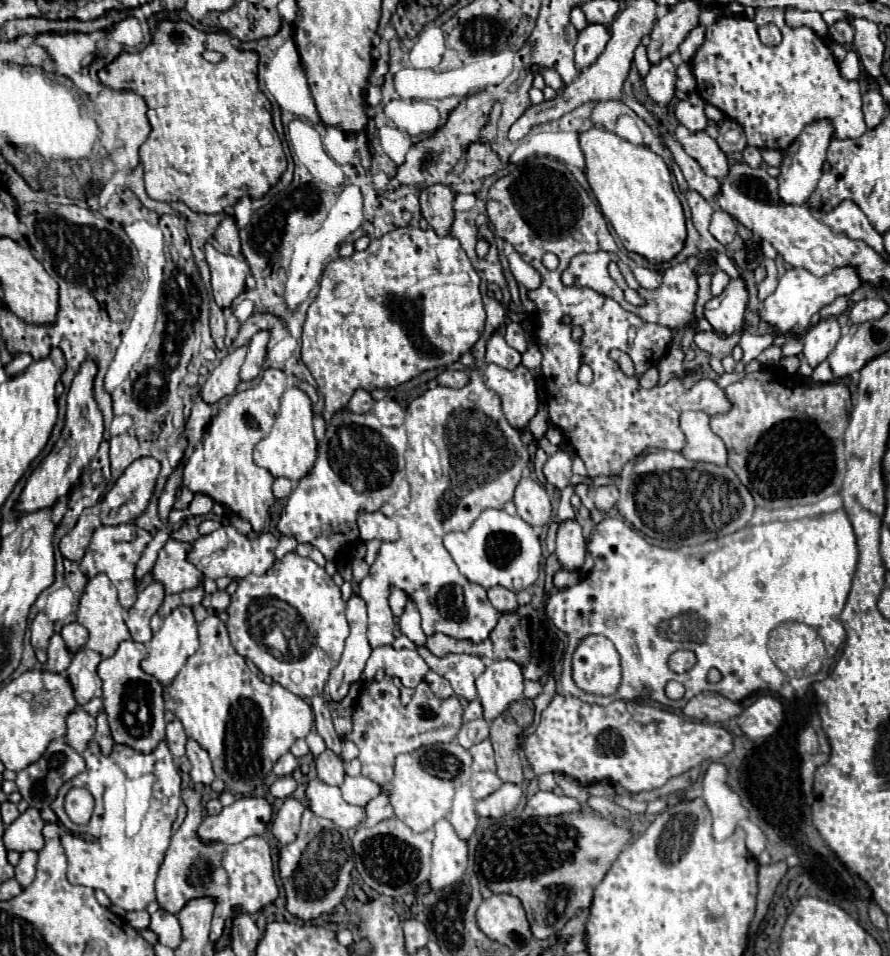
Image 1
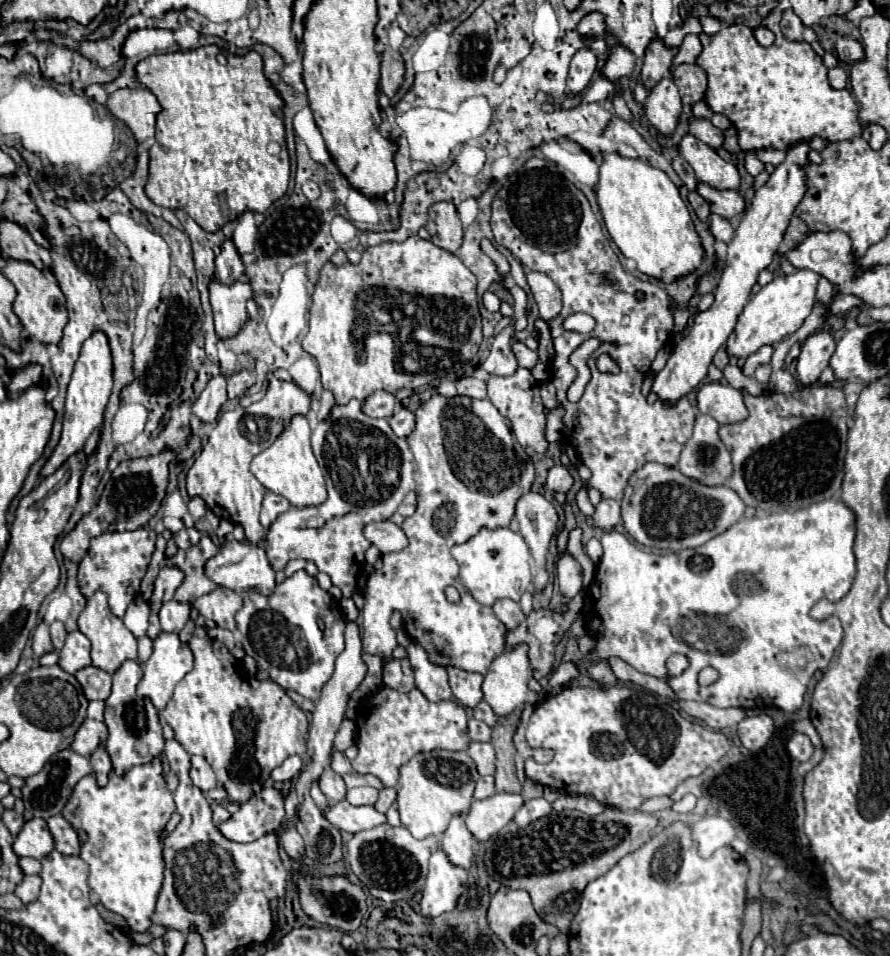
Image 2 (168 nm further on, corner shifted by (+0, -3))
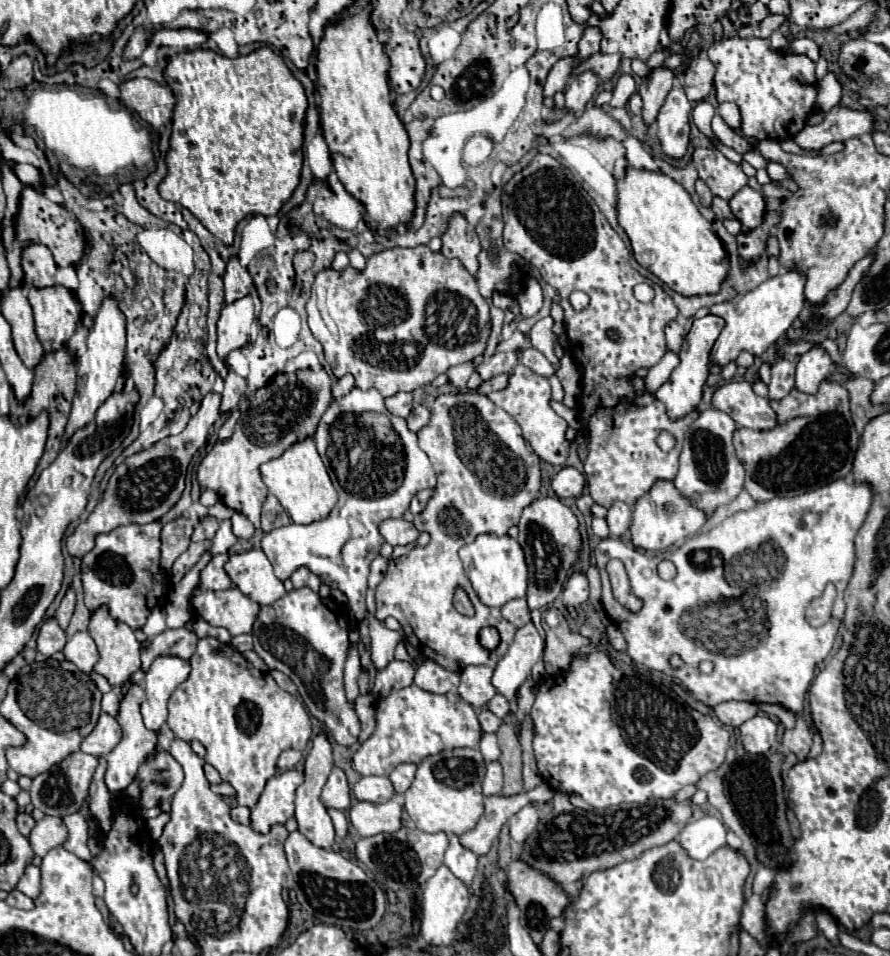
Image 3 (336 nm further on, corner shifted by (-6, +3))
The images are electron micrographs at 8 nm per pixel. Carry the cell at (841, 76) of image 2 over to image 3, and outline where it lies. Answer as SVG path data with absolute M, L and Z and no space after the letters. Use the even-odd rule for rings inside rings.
M828 72L818 84L818 106L822 112L830 112L842 96L842 84L834 72Z

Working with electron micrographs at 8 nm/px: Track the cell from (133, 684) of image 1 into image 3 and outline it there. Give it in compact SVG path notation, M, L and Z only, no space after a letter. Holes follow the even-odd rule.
M128 682L128 692L122 696L120 700L120 710L118 710L118 724L122 726L122 740L114 746L112 752L106 754L108 760L108 770L106 770L106 786L110 788L110 792L120 792L124 790L134 778L138 768L142 766L142 762L152 756L156 752L156 744L158 744L158 732L148 730L142 722L142 714L140 714L140 704L144 700L144 688L140 684Z

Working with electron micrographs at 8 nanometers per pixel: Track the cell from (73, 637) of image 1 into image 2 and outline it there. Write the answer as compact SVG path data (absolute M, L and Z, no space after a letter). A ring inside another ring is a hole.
M70 632L66 638L64 648L58 652L60 656L60 666L70 672L76 674L78 670L90 666L90 640L82 634L82 632Z

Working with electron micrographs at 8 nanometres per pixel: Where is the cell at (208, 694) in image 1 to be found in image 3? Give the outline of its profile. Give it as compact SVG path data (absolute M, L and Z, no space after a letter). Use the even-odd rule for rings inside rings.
M200 638L198 648L190 658L192 672L186 682L182 682L168 702L168 726L176 738L186 742L198 740L206 748L204 760L212 764L224 782L232 784L236 790L236 800L240 806L252 808L268 778L276 772L276 760L284 750L304 750L312 736L312 722L302 706L302 702L284 692L270 674L256 670L238 650L230 644L222 644L216 638Z

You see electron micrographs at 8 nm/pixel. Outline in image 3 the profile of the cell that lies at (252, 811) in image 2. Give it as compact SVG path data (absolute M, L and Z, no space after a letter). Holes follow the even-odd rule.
M286 770L274 774L266 788L250 810L250 828L258 834L266 834L274 824L284 824L294 816L294 794L302 784L302 772Z

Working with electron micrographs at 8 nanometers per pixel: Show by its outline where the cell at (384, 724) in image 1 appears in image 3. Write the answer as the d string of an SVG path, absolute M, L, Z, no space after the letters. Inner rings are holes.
M412 684L408 688L394 690L386 700L378 700L376 730L356 750L352 764L362 776L390 776L398 764L418 764L422 758L448 748L476 748L480 736L482 730L474 708L458 694L432 694Z

